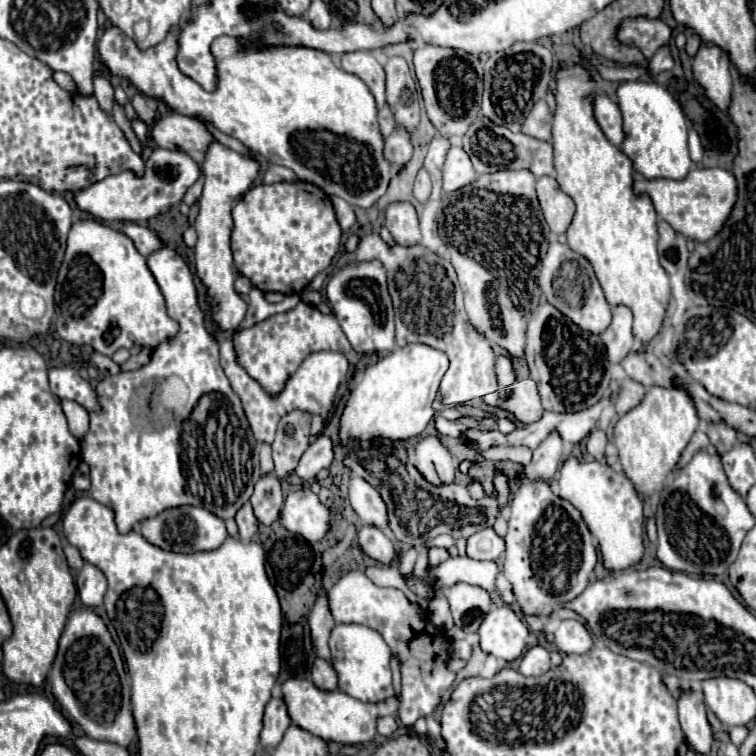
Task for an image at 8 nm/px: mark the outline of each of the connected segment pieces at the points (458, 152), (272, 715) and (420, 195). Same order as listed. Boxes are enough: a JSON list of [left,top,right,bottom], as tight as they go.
[[444,147,476,193],[260,699,290,749],[414,169,432,203]]

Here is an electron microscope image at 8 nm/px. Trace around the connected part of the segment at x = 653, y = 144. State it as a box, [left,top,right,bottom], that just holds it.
[616,81,692,179]

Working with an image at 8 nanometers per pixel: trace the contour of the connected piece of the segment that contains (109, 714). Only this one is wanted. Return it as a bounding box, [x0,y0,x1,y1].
[50,609,136,747]

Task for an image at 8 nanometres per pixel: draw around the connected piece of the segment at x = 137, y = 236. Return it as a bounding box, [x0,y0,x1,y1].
[124,223,168,257]

